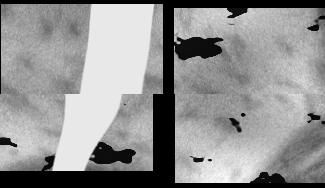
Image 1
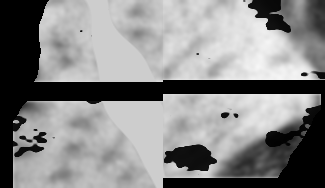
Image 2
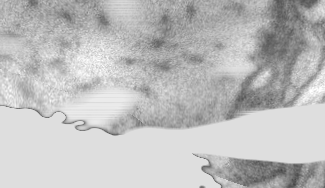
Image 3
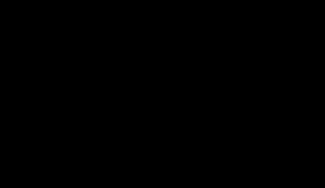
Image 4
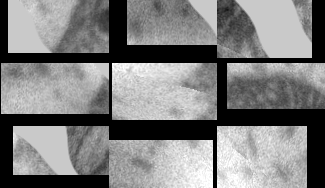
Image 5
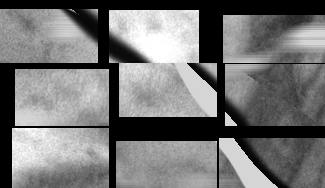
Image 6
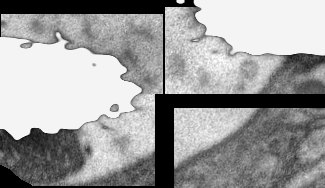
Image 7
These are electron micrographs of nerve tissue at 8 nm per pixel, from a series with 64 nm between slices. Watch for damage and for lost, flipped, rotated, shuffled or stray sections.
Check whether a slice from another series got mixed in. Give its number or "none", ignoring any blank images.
none

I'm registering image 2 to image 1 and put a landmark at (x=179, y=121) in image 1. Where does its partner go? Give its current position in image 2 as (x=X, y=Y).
(x=196, y=109)

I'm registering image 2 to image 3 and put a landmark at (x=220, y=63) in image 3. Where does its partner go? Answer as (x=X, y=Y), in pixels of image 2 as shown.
(x=210, y=2)

